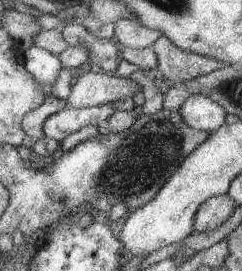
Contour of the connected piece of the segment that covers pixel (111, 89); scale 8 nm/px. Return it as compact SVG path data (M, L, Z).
M81 72L71 83L71 93L65 99L67 107L89 108L102 104L113 104L119 99L133 97L141 87L130 78L124 79L110 73Z

